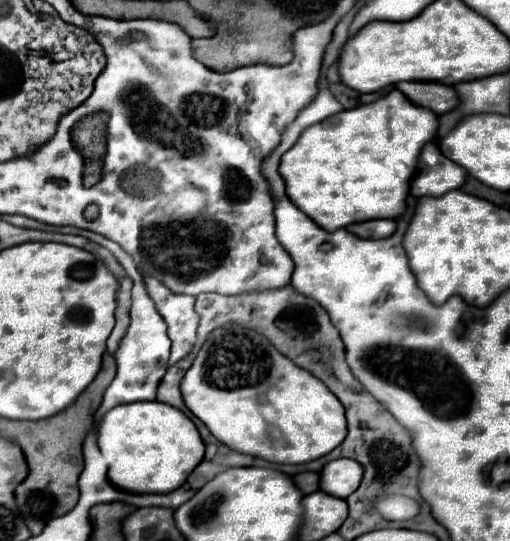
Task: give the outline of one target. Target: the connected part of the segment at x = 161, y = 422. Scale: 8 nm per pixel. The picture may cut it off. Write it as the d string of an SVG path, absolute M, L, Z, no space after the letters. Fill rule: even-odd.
M138 401L110 409L100 423L98 447L108 463L110 483L130 493L170 493L204 457L196 425L182 411L160 401Z

